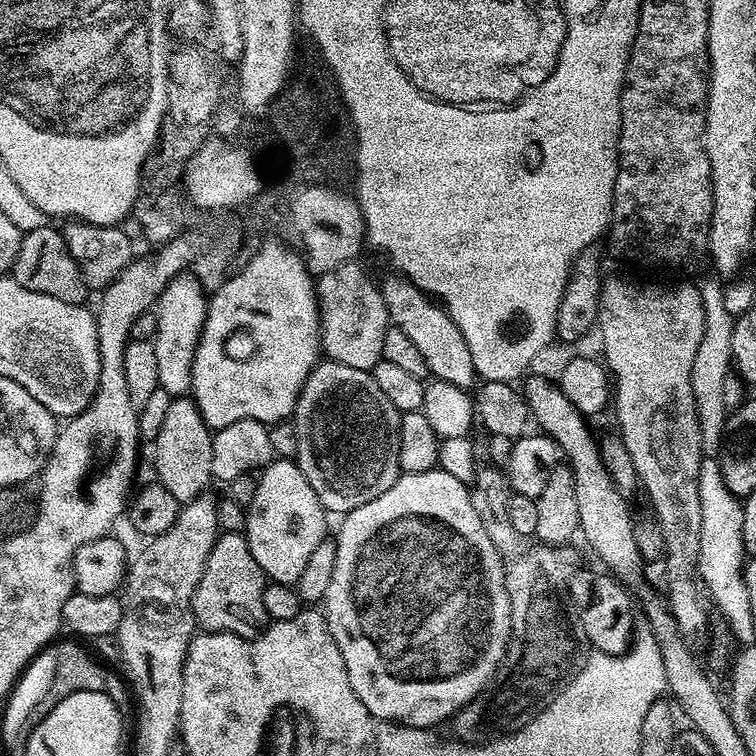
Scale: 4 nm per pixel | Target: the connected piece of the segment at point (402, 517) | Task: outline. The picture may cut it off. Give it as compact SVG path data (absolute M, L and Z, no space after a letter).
M438 466L425 472L405 472L386 490L386 494L378 494L370 502L358 506L343 517L340 533L334 536L336 541L336 557L334 558L334 576L330 578L330 590L326 590L322 601L324 619L328 621L328 629L342 650L342 662L346 662L346 674L350 674L350 686L354 686L354 694L362 698L362 706L370 710L373 718L380 722L395 722L409 728L435 729L435 724L451 721L456 713L461 712L470 701L487 689L491 679L500 669L502 658L506 654L506 646L510 638L512 623L510 622L510 598L506 590L505 557L490 542L490 534L482 526L482 518L478 518L478 510L474 510L474 502L469 485L458 482L451 474L446 474Z

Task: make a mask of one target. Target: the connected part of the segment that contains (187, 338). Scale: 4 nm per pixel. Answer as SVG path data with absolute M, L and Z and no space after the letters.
M190 270L181 271L162 292L154 305L156 335L153 336L160 388L173 398L187 395L192 388L193 360L208 313L208 294Z

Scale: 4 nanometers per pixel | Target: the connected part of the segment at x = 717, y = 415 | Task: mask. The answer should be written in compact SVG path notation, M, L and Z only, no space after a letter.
M706 296L703 300L704 306L704 330L702 343L694 358L693 369L691 370L691 389L694 390L696 413L699 416L700 436L703 439L703 450L707 457L714 458L720 453L720 446L723 443L724 425L727 424L728 409L724 404L724 382L732 370L732 345L733 322L735 317L731 315L724 304L722 296Z

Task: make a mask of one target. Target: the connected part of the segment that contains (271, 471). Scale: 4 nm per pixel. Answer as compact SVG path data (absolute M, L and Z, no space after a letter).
M288 458L273 459L259 473L260 481L252 492L252 501L247 501L242 535L248 540L254 562L264 571L273 584L295 585L302 574L310 554L318 542L326 538L329 517L320 505L318 494L306 482L306 474Z

